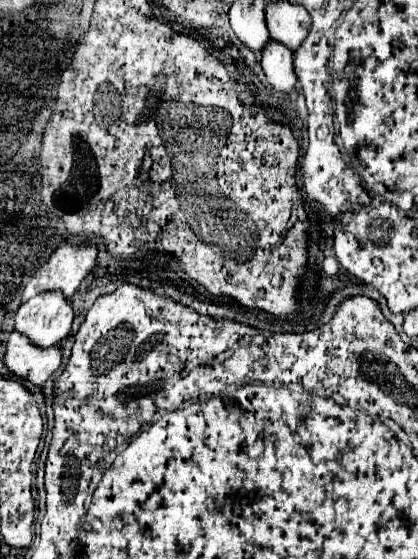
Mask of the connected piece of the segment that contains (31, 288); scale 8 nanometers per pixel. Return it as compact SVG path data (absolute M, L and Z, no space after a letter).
M62 244L26 284L22 300L46 290L62 290L68 298L96 266L98 248L92 244Z

